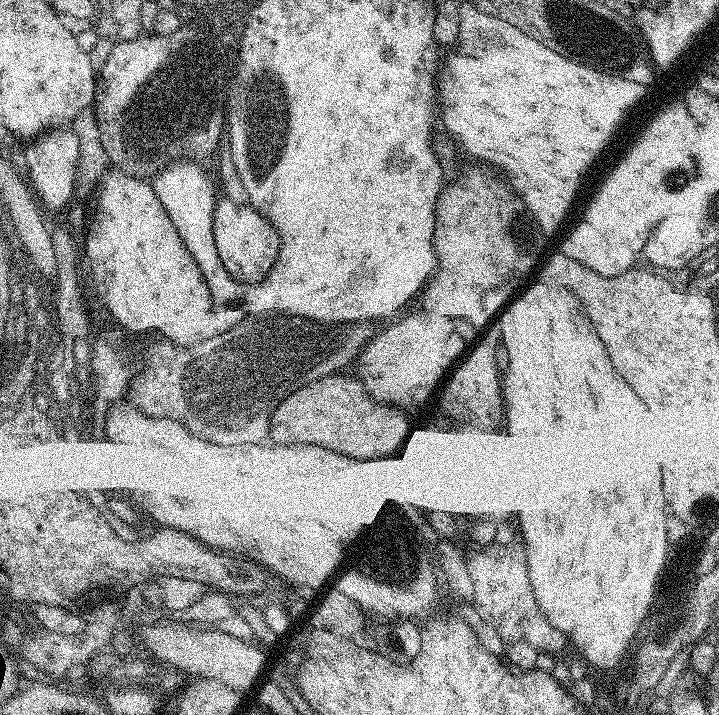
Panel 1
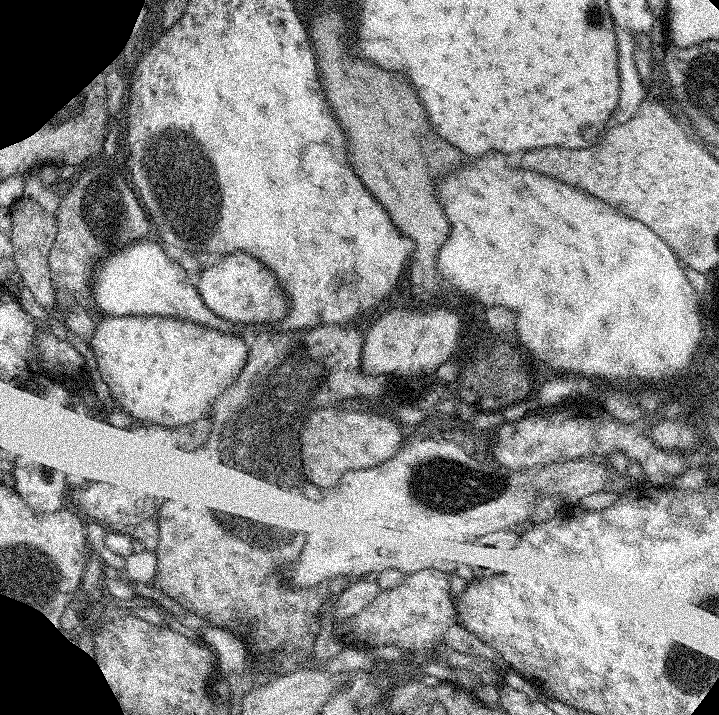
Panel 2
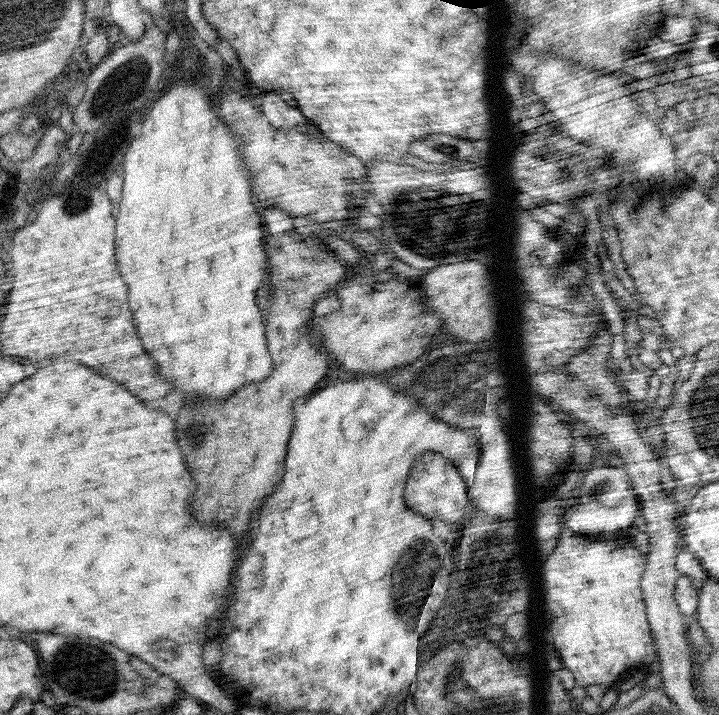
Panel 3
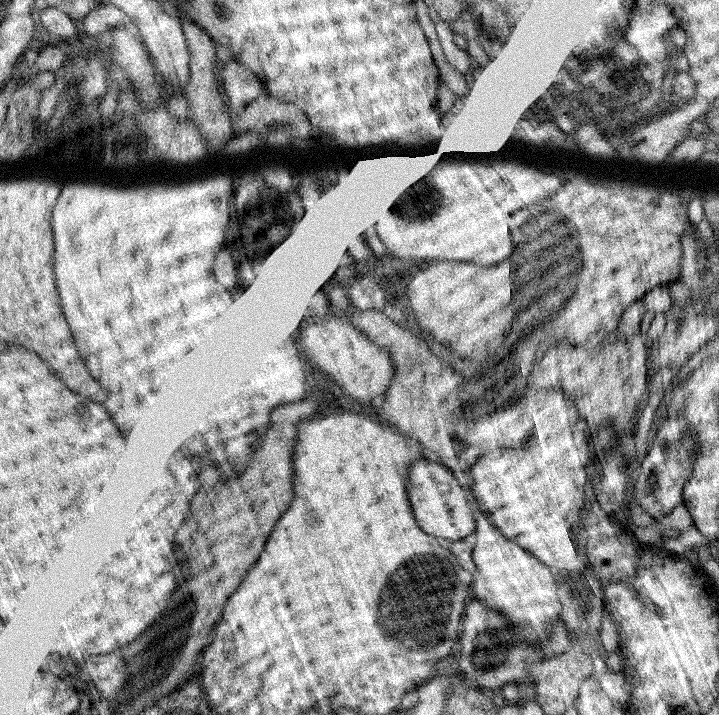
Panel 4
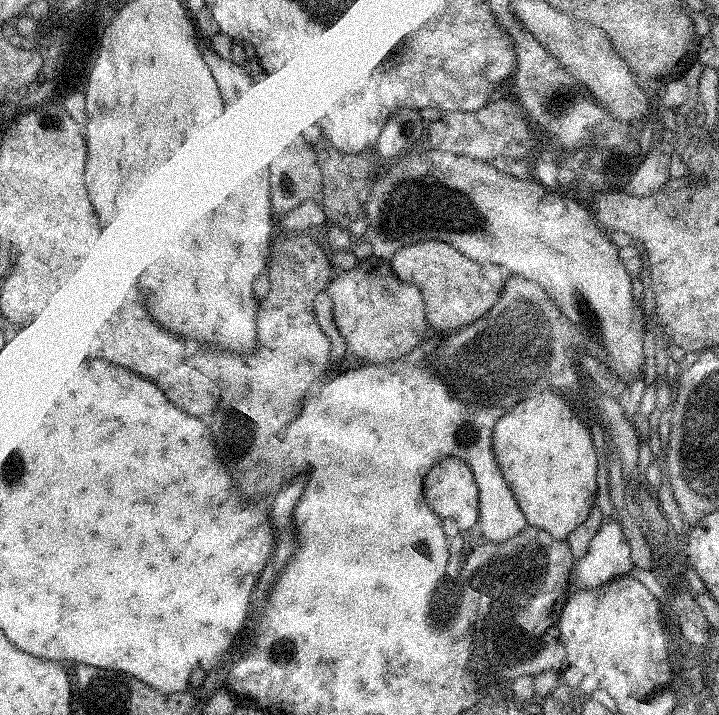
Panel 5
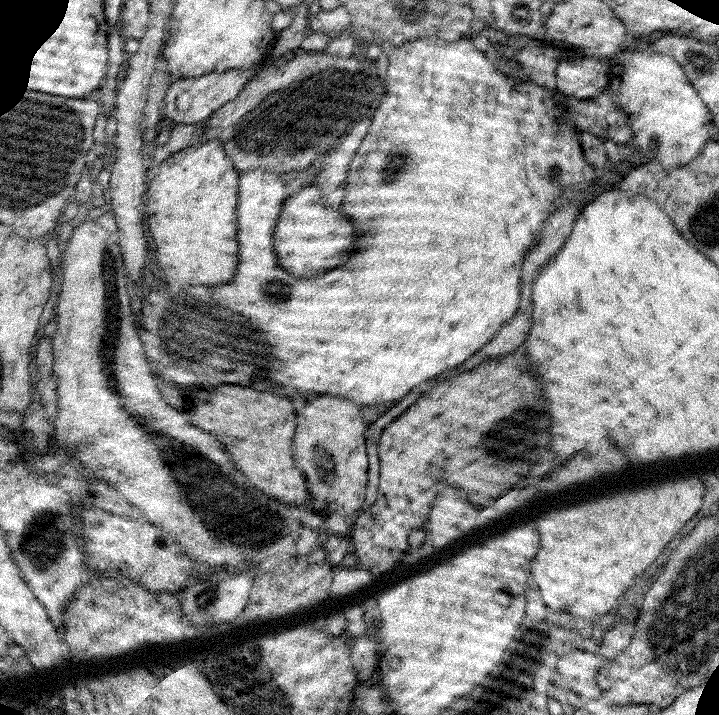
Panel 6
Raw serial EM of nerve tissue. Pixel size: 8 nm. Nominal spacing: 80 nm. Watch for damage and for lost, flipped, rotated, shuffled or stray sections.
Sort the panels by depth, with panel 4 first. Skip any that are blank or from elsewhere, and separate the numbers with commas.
4, 2, 3, 1, 5, 6

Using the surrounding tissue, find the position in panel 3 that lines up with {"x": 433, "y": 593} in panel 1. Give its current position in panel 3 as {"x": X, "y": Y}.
{"x": 393, "y": 190}

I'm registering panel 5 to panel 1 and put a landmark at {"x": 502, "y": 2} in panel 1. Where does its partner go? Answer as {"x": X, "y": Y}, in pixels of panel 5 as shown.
{"x": 163, "y": 713}

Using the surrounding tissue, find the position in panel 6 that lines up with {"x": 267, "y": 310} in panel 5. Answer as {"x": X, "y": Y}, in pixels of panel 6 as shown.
{"x": 416, "y": 507}

